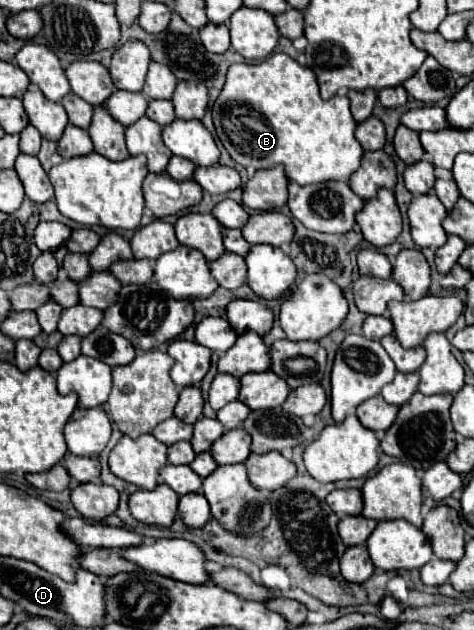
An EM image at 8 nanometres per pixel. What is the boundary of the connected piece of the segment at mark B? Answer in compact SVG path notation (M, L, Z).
M272 54L260 64L232 64L226 74L226 84L214 102L212 118L220 142L240 166L268 170L284 164L286 176L300 186L328 180L346 182L350 174L360 168L364 150L354 136L356 120L350 114L348 98L334 96L330 100L322 100L314 72L300 66L288 54Z

